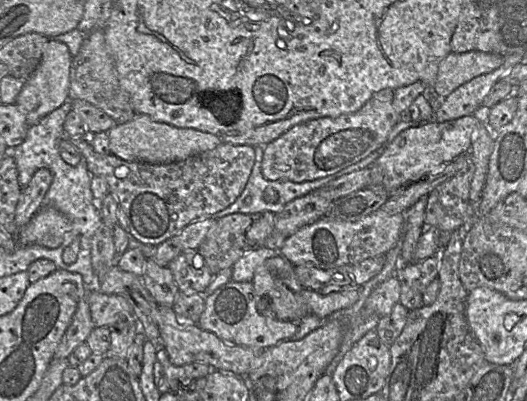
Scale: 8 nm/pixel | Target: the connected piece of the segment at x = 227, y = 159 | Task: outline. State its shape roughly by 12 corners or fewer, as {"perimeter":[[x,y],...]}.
{"perimeter":[[221,143],[166,164],[97,153],[128,233],[157,246],[245,188],[254,147]]}

